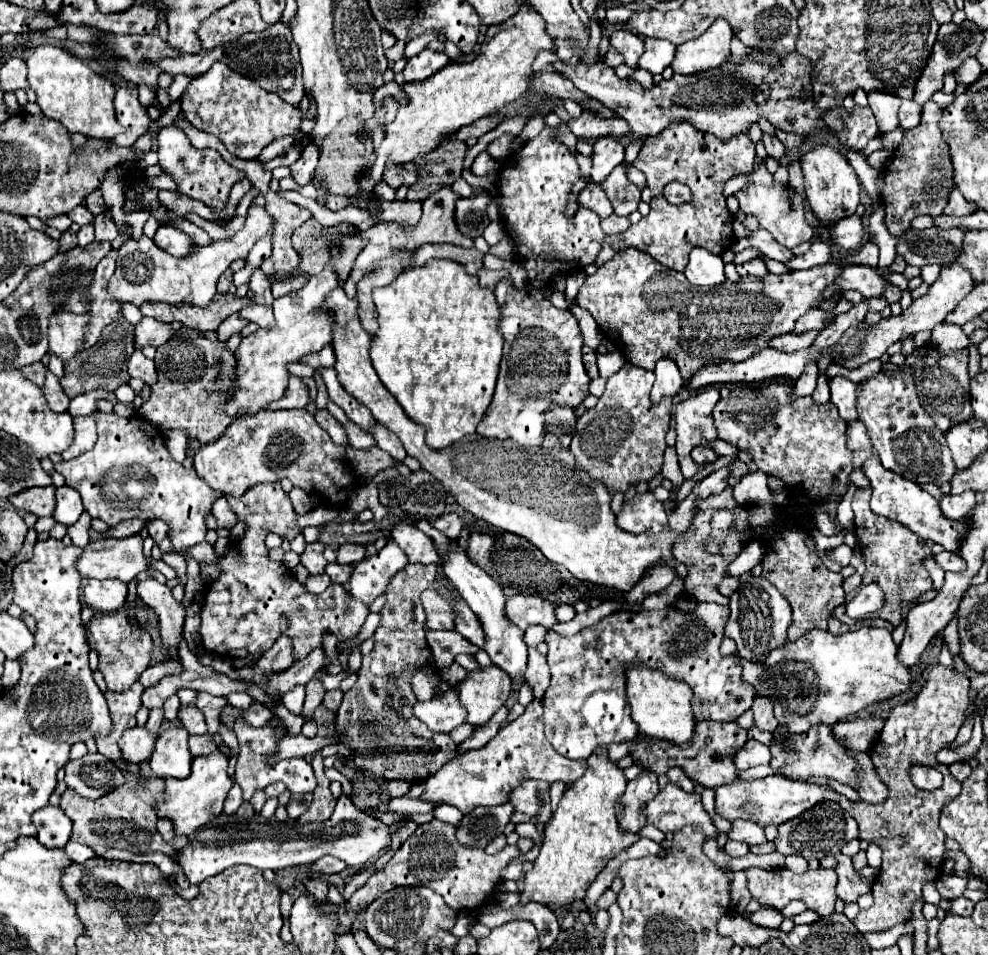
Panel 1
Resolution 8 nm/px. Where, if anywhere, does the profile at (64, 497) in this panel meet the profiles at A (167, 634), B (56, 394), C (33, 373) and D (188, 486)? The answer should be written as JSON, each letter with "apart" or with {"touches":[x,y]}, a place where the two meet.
{"A":"apart","B":"apart","C":"apart","D":{"touches":[78,493]}}

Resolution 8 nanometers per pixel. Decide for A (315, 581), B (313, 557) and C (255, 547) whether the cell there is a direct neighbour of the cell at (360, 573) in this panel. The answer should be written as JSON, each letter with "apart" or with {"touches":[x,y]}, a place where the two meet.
{"A":"apart","B":"apart","C":{"touches":[354,598]}}

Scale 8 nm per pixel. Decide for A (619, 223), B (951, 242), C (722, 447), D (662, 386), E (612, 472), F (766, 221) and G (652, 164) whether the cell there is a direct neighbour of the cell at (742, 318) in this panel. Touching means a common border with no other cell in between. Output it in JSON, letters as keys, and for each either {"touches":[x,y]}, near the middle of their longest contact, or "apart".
{"A":"apart","B":"apart","C":"apart","D":{"touches":[675,364]},"E":{"touches":[640,366]},"F":"apart","G":{"touches":[647,254]}}

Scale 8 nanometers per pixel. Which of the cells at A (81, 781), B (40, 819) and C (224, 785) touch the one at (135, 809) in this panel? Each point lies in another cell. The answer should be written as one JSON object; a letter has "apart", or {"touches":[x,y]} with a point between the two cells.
{"A":{"touches":[96,798]},"B":{"touches":[69,818]},"C":{"touches":[161,801]}}

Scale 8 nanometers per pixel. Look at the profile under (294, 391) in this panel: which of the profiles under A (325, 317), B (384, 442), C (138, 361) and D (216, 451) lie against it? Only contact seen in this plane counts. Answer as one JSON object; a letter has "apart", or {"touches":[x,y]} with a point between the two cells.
{"A":{"touches":[282,394]},"B":"apart","C":"apart","D":{"touches":[286,409]}}

